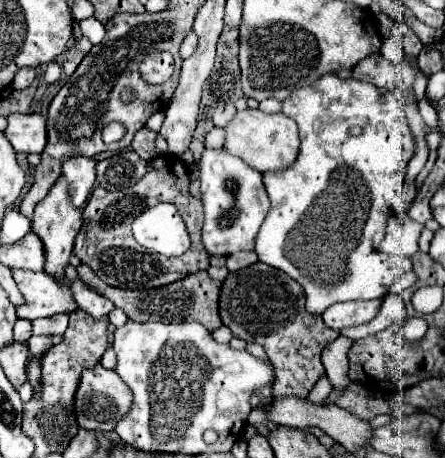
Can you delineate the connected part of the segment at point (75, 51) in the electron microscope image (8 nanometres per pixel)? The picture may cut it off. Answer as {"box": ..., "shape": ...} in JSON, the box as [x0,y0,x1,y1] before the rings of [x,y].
{"box":[63,39,89,75],"shape":[[[79,39],[71,49],[67,49],[65,51],[65,55],[63,55],[63,71],[67,73],[67,75],[71,75],[77,67],[79,67],[79,63],[81,63],[81,59],[87,55],[87,51],[89,51],[89,41],[87,39]]]}

